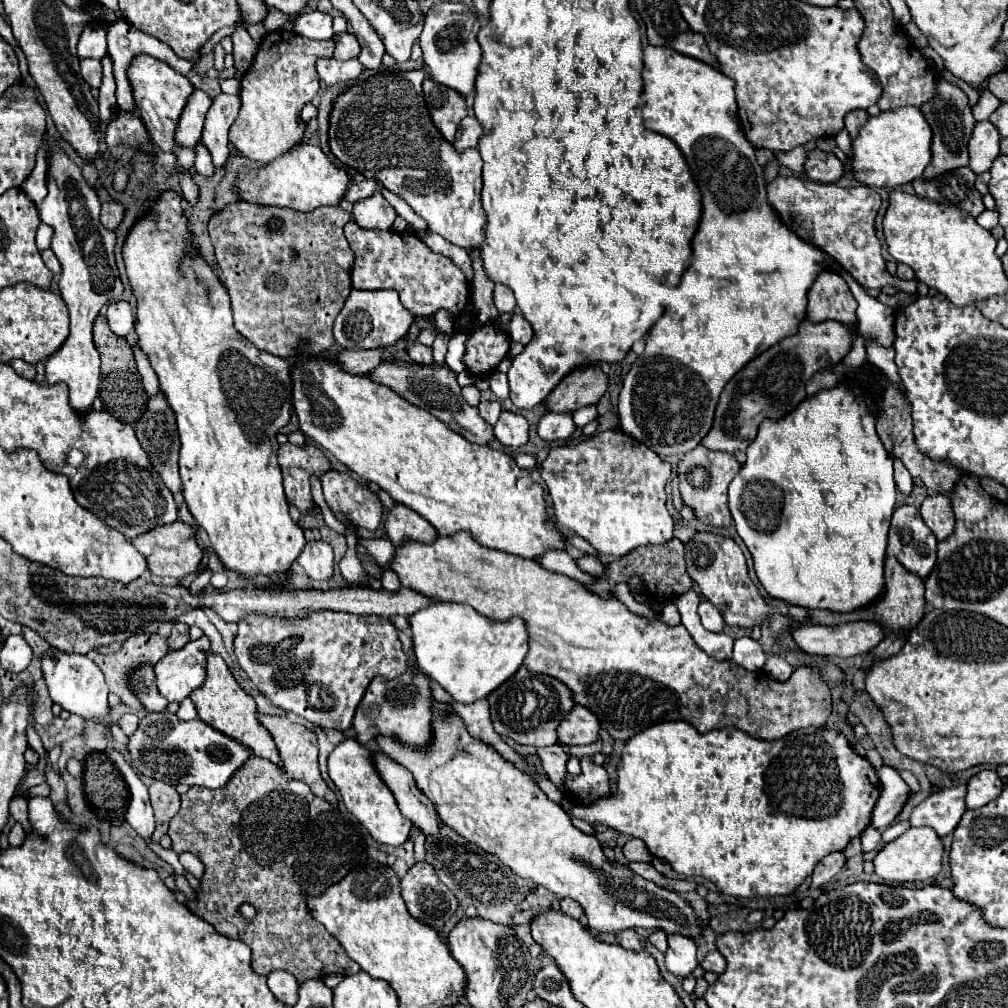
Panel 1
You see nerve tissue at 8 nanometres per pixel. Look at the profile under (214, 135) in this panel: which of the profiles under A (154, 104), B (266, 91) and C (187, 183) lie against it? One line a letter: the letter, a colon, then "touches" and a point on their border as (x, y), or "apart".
A: apart
B: touches (234, 120)
C: apart

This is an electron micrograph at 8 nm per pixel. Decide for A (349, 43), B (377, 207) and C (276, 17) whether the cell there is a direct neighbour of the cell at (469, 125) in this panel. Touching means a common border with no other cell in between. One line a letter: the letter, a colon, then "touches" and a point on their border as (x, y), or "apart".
A: apart
B: apart
C: apart

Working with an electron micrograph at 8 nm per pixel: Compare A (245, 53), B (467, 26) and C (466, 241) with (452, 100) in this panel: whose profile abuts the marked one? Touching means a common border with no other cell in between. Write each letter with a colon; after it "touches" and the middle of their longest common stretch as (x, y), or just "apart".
A: apart
B: touches (445, 85)
C: touches (430, 114)

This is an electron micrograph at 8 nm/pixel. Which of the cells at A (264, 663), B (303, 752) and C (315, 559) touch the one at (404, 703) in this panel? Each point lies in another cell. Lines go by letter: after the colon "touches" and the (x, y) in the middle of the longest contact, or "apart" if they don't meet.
A: touches (365, 691)
B: apart
C: apart

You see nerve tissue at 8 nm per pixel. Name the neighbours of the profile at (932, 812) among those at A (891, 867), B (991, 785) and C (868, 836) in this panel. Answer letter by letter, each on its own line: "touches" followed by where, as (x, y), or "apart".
A: touches (930, 827)
B: touches (964, 796)
C: apart

